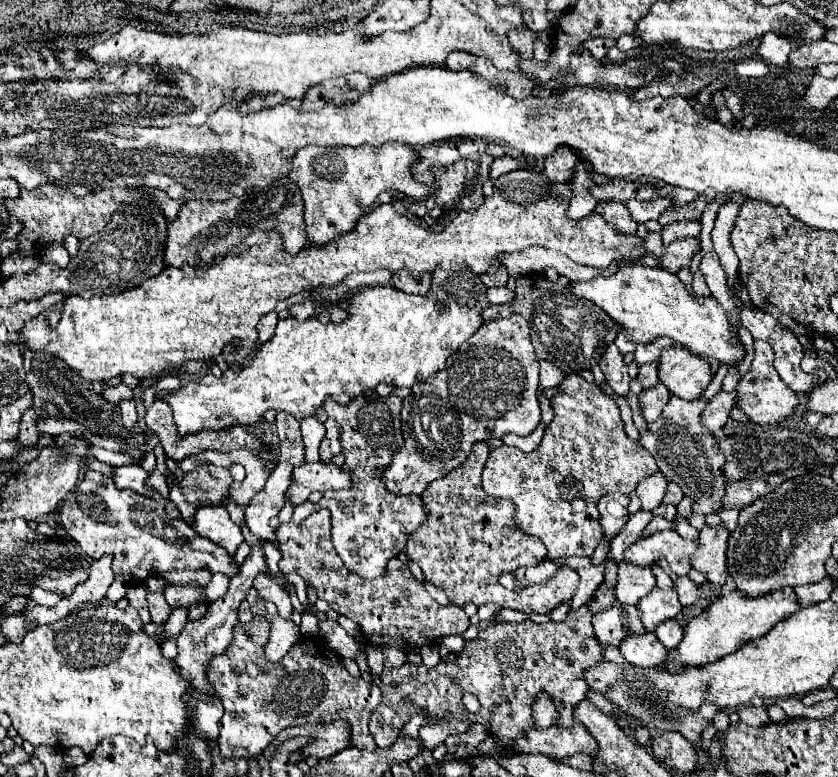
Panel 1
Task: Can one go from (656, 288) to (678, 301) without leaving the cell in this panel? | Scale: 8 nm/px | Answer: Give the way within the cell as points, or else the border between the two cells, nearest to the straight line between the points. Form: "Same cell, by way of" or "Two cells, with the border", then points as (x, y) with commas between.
Same cell, by way of (668, 302)

